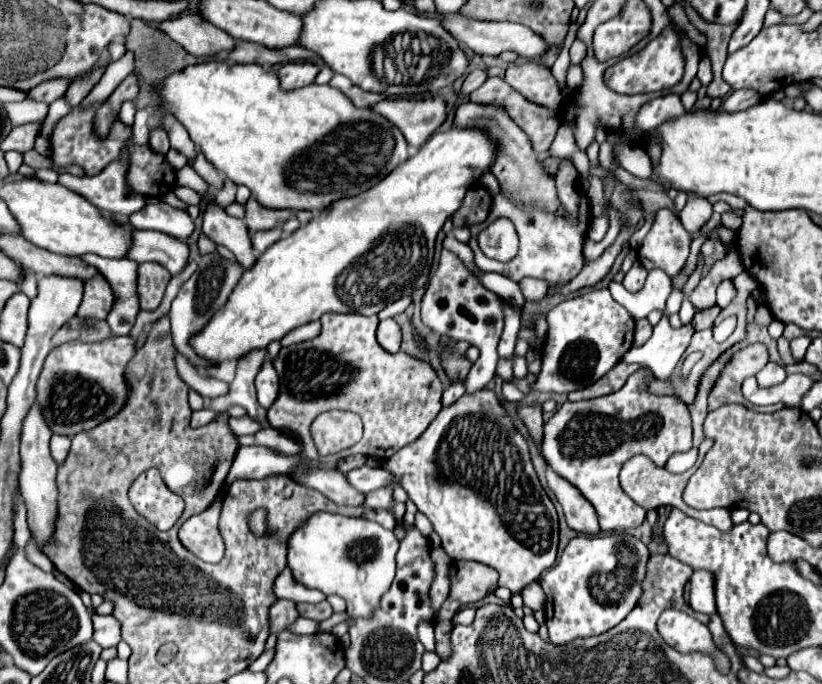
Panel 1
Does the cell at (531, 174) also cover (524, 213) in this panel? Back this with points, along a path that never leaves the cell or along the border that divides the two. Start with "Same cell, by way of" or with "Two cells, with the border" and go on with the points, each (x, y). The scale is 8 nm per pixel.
Two cells, with the border (501, 191), (516, 203), (535, 203), (544, 207), (546, 211), (562, 213), (552, 175)

